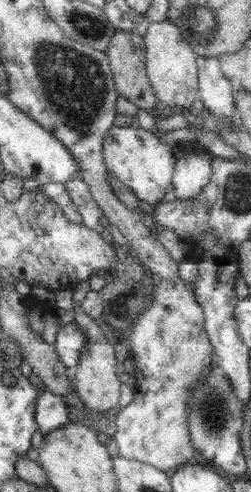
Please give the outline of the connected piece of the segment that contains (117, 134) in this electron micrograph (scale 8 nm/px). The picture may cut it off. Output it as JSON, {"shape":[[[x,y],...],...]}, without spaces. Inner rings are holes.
{"shape":[[[136,124],[126,127],[113,126],[107,134],[104,145],[104,158],[108,172],[118,181],[131,188],[131,191],[149,207],[170,197],[176,174],[177,149]]]}

